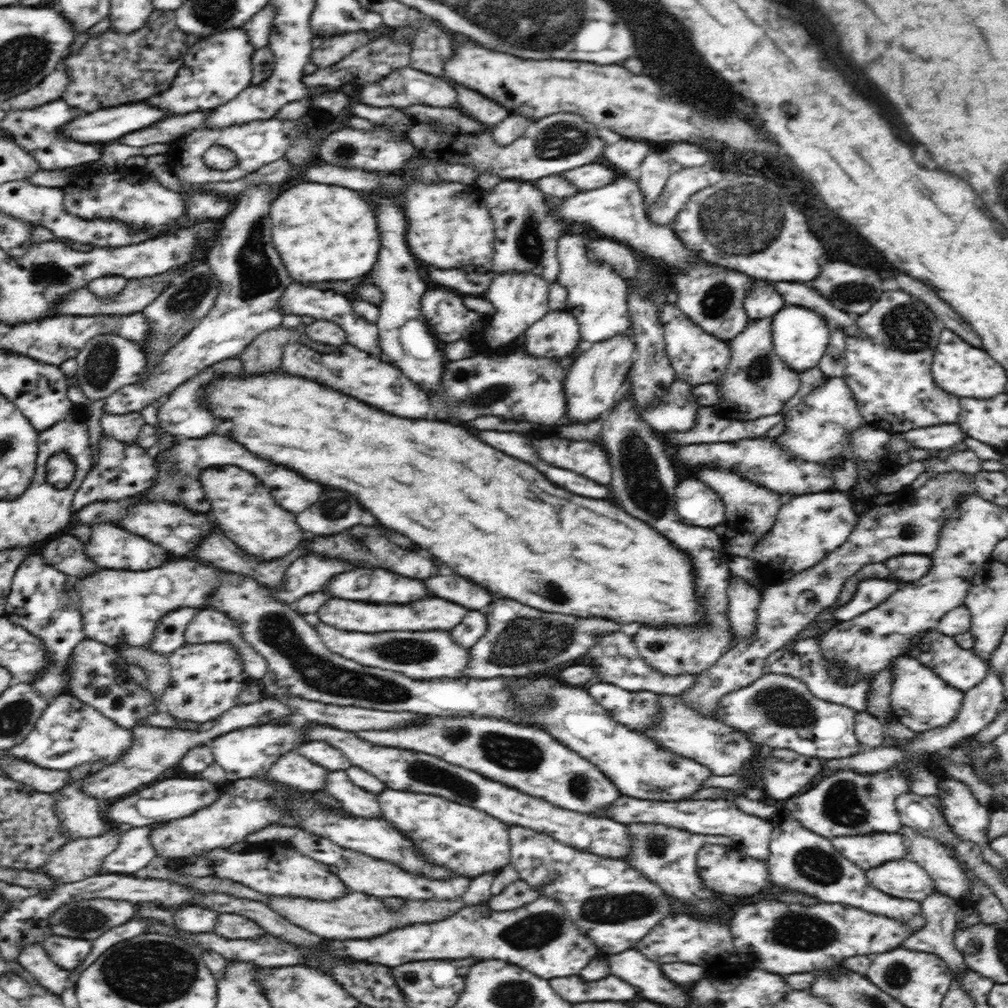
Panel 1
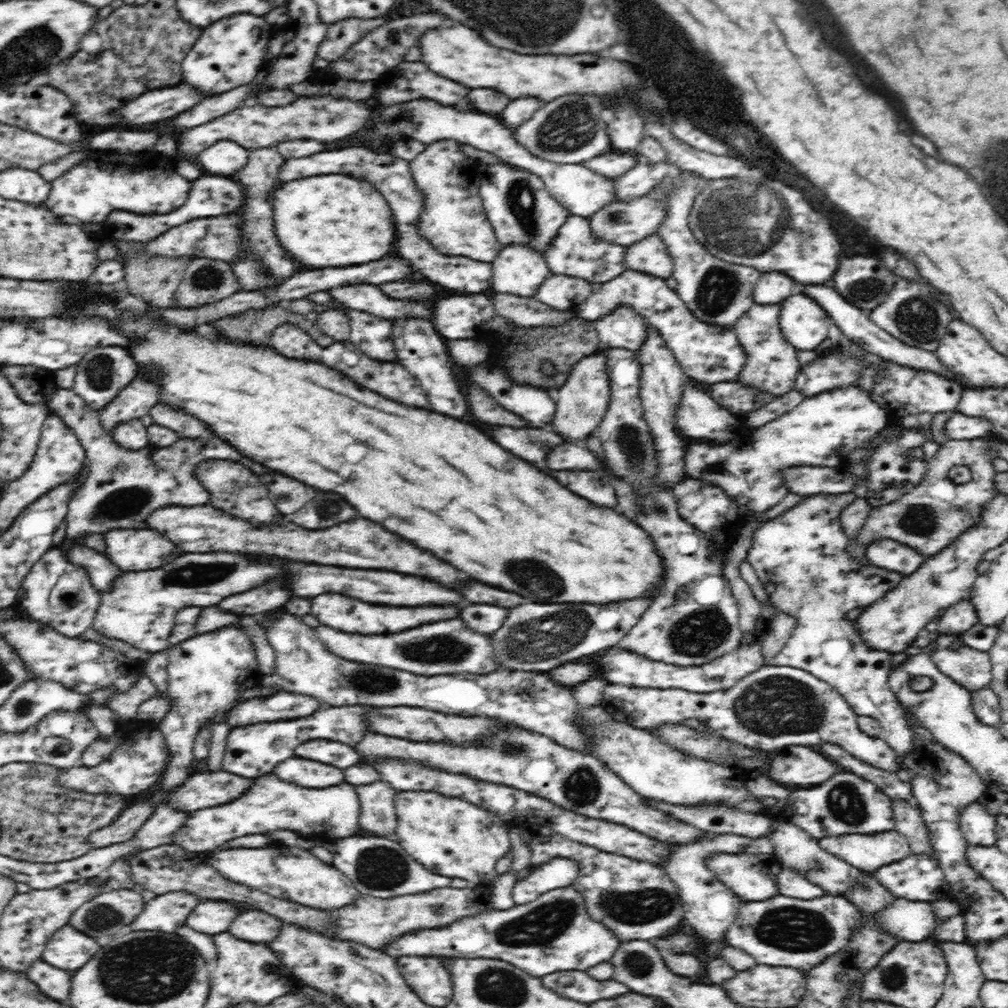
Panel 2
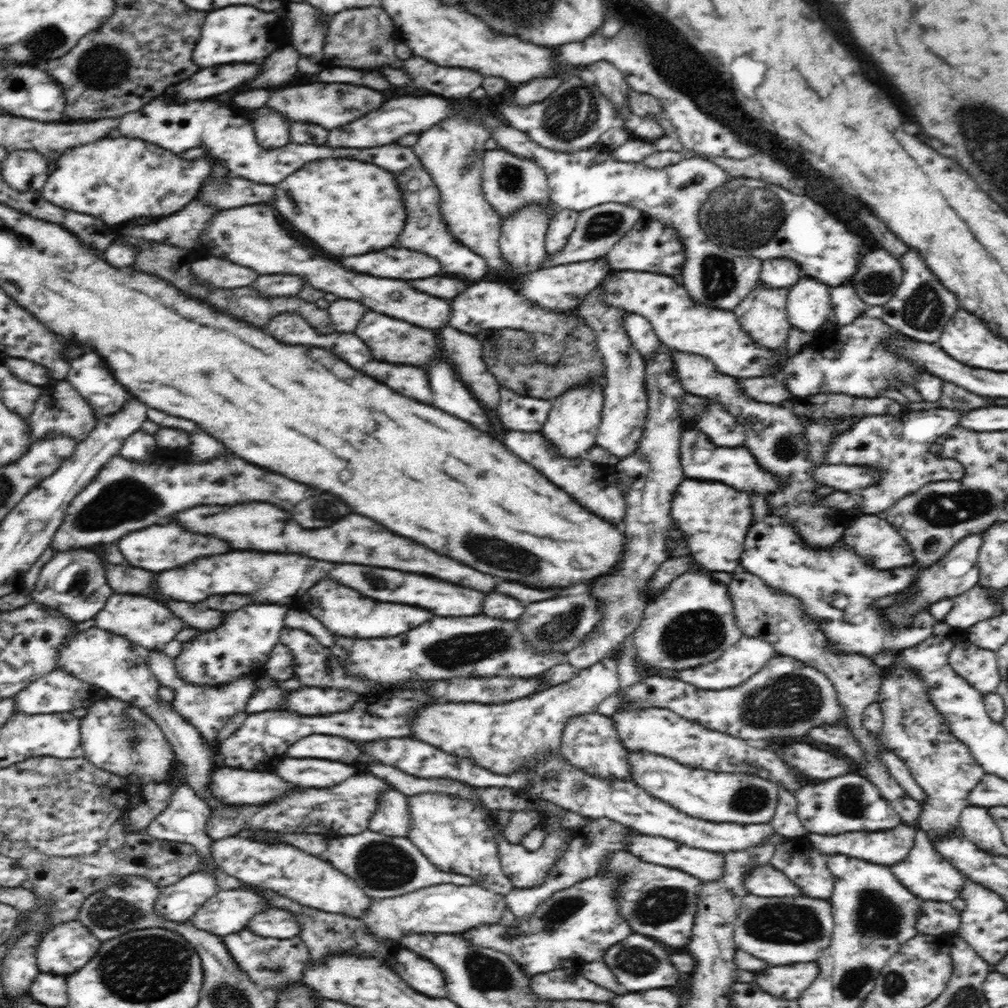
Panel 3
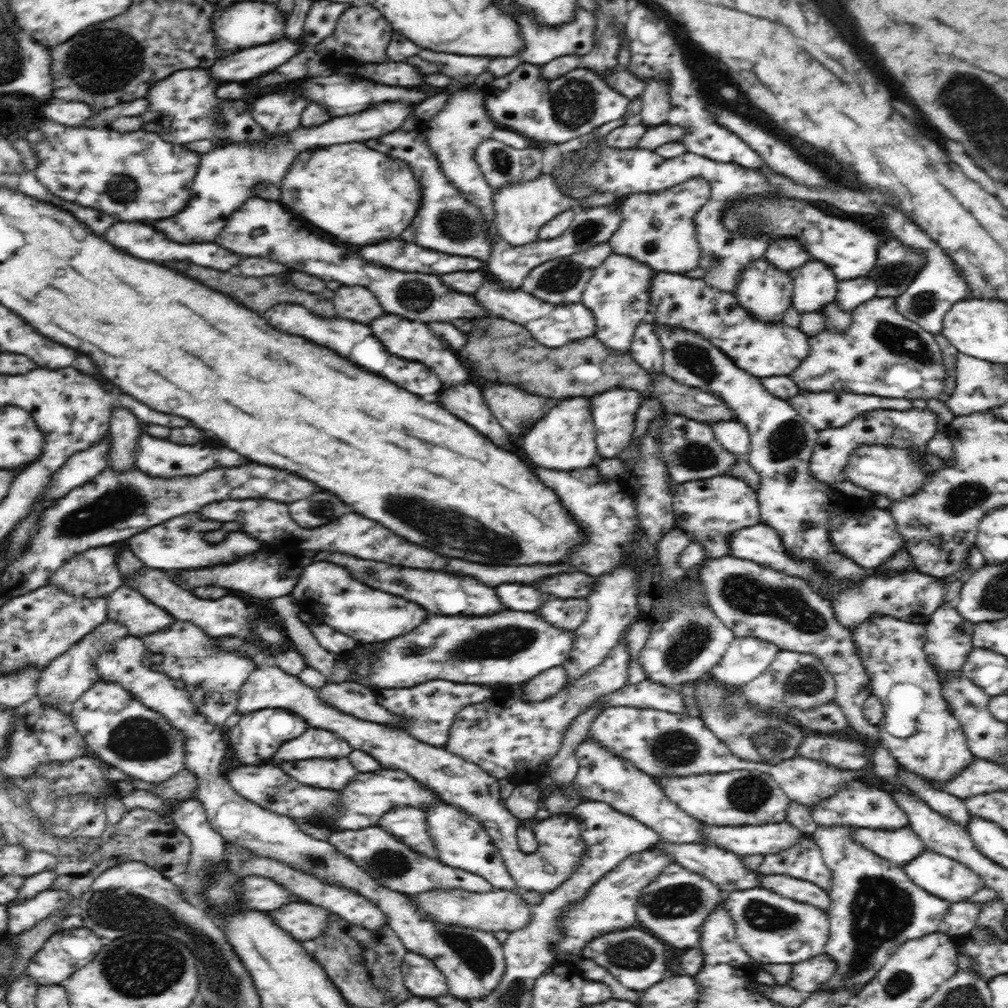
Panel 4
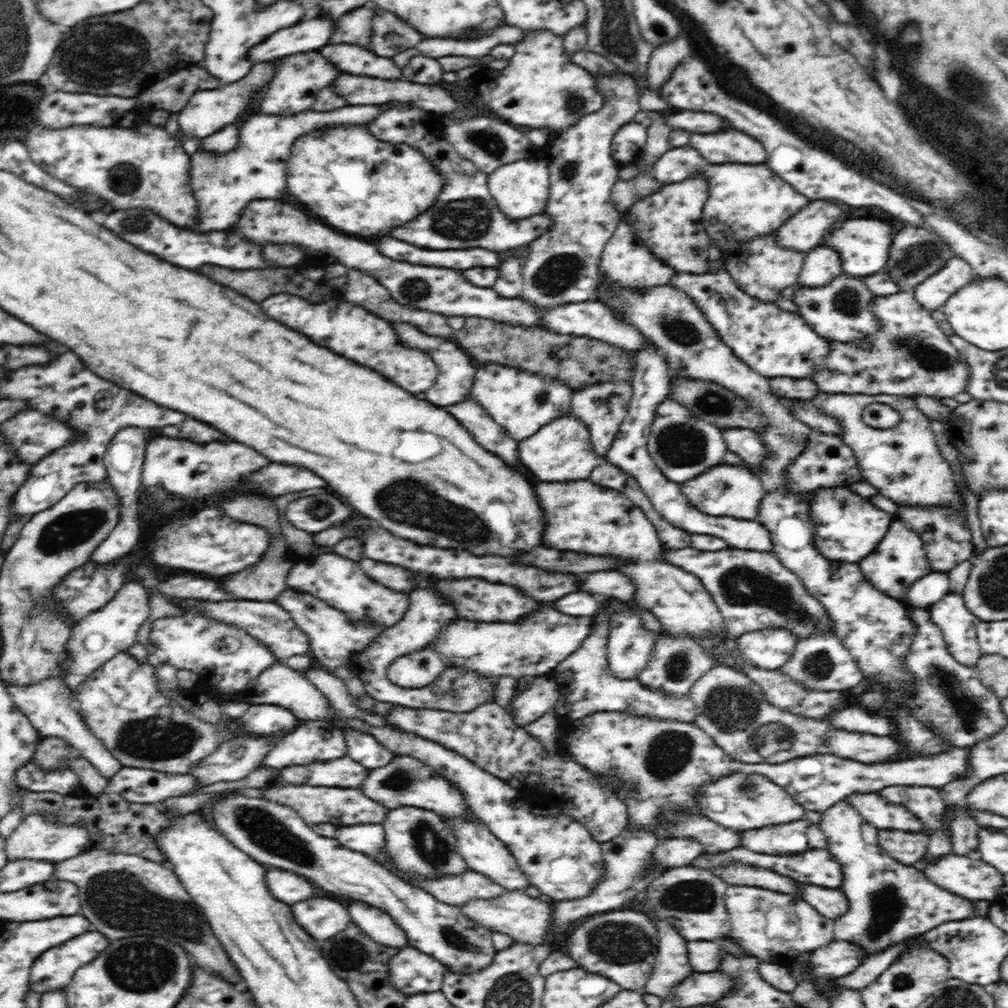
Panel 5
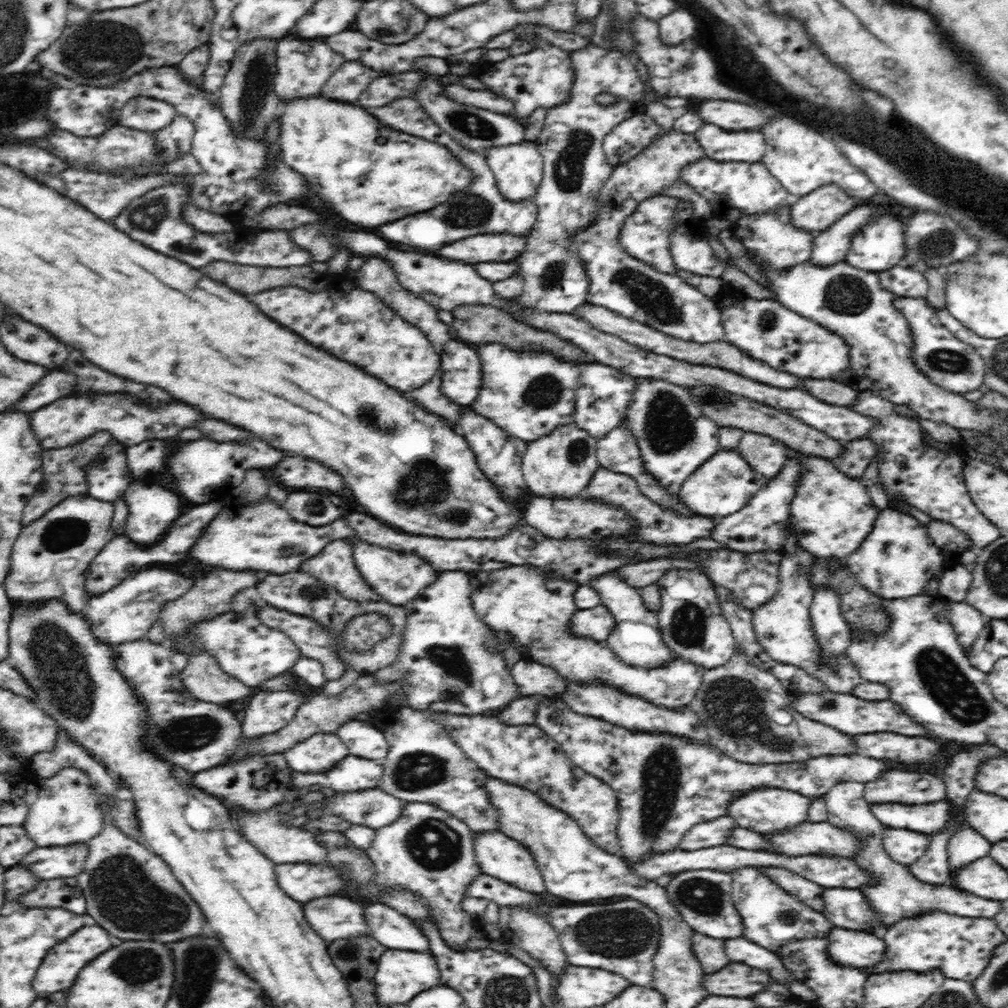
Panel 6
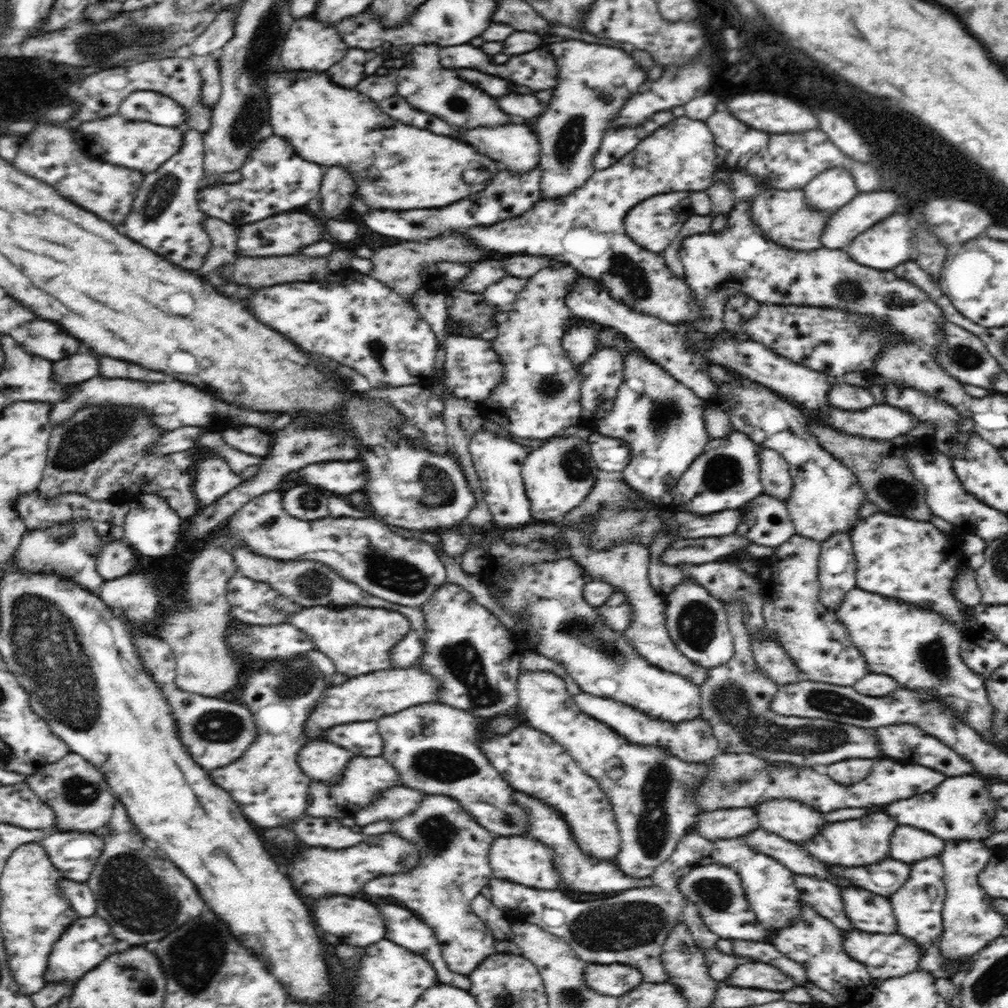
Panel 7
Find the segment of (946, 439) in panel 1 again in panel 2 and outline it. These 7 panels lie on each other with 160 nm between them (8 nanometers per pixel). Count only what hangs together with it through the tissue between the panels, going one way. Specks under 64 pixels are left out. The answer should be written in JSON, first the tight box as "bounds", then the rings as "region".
{"bounds":[944,412,992,440],"region":[[[955,412],[944,426],[948,439],[969,440],[992,436],[992,423],[978,417]]]}

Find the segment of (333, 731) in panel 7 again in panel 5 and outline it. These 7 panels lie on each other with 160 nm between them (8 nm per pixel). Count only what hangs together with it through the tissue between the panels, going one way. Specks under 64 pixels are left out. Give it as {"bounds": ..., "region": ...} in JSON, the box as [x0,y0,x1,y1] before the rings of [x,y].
{"bounds":[344,732,394,770],"region":[[[350,732],[344,736],[348,742],[348,756],[352,760],[358,760],[364,768],[372,770],[372,768],[382,768],[390,764],[394,755],[382,744],[378,744],[372,735],[364,736],[358,732]]]}

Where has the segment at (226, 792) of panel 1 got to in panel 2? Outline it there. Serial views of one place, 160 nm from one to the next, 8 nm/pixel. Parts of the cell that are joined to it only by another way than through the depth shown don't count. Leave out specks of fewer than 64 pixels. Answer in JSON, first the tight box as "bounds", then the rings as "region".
{"bounds":[172,774,360,854],"region":[[[274,774],[256,778],[251,782],[249,789],[236,800],[189,813],[184,824],[173,834],[172,844],[188,852],[204,854],[214,851],[218,846],[222,846],[234,838],[248,836],[248,834],[266,834],[272,830],[292,830],[302,836],[312,834],[312,838],[340,839],[352,836],[360,830],[360,802],[358,802],[358,794],[354,792],[354,786],[350,786],[350,784],[340,784],[334,788],[300,788],[296,784],[288,784],[284,780],[278,780]]]}

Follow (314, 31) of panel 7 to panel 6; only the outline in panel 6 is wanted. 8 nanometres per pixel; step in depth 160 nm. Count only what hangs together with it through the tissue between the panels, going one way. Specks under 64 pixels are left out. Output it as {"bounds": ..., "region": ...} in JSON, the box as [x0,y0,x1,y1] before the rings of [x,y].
{"bounds":[274,35,346,101],"region":[[[285,35],[277,42],[275,61],[277,71],[274,78],[274,91],[279,100],[284,101],[292,98],[310,98],[320,94],[322,86],[346,60],[339,52],[334,52],[324,38],[298,40],[293,36]]]}

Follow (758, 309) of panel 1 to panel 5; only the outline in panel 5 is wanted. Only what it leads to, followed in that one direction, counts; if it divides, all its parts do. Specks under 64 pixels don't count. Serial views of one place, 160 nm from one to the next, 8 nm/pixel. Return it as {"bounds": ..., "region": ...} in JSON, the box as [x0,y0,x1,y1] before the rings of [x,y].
{"bounds":[775,200,844,252],"region":[[[811,200],[806,204],[800,212],[796,212],[786,220],[787,222],[775,232],[777,244],[781,244],[782,248],[793,250],[794,252],[808,252],[812,248],[821,244],[824,236],[828,235],[830,230],[834,228],[834,222],[844,220],[844,214],[840,210],[843,206],[839,201],[826,200]]]}

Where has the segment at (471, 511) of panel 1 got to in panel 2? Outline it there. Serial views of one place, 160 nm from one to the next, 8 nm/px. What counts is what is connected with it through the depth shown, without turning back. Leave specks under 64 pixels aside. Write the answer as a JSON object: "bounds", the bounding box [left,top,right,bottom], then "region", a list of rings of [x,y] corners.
{"bounds":[68,298,666,604],"region":[[[98,298],[98,300],[92,300],[92,302],[82,300],[82,306],[72,308],[68,312],[68,316],[70,318],[74,318],[74,316],[102,316],[102,318],[108,318],[110,322],[114,322],[114,326],[122,334],[126,334],[130,340],[134,340],[134,346],[130,348],[132,356],[138,362],[142,362],[142,366],[148,370],[148,374],[156,372],[156,378],[160,380],[160,386],[162,386],[162,400],[172,404],[174,408],[182,408],[188,414],[194,414],[196,418],[206,422],[216,436],[226,440],[230,446],[234,446],[244,456],[248,456],[254,462],[260,462],[260,464],[264,464],[272,470],[280,470],[286,476],[296,478],[296,480],[300,480],[308,486],[342,494],[364,518],[382,524],[390,532],[400,534],[402,538],[406,538],[406,540],[414,542],[416,546],[436,554],[440,560],[446,560],[448,564],[456,566],[462,572],[468,572],[472,578],[476,578],[484,584],[504,588],[508,592],[516,592],[516,594],[528,598],[530,602],[538,604],[566,604],[566,602],[612,604],[612,602],[642,598],[642,596],[648,596],[650,592],[656,594],[662,580],[666,578],[664,564],[662,564],[662,558],[658,556],[658,552],[654,548],[654,542],[640,526],[636,526],[626,516],[614,512],[612,508],[600,508],[600,506],[590,504],[588,500],[584,500],[576,494],[572,494],[570,490],[560,486],[554,478],[542,474],[538,468],[534,468],[526,460],[522,460],[522,458],[518,458],[510,452],[504,452],[496,442],[492,442],[486,434],[482,434],[480,430],[476,430],[470,424],[458,422],[450,416],[442,416],[442,414],[428,412],[428,410],[422,410],[422,408],[408,408],[404,404],[396,404],[392,400],[386,400],[386,398],[382,398],[380,394],[376,394],[372,390],[356,386],[352,380],[348,380],[346,376],[342,376],[340,372],[336,372],[336,370],[332,370],[324,364],[304,362],[304,360],[302,362],[300,360],[290,360],[290,358],[284,358],[284,356],[276,354],[270,348],[238,346],[234,342],[226,342],[226,344],[210,342],[208,338],[202,338],[198,332],[182,332],[182,330],[172,328],[172,326],[158,326],[150,318],[144,318],[144,326],[142,326],[142,316],[136,310],[132,310],[132,308],[122,310],[114,302],[104,300],[104,298],[102,300]]]}

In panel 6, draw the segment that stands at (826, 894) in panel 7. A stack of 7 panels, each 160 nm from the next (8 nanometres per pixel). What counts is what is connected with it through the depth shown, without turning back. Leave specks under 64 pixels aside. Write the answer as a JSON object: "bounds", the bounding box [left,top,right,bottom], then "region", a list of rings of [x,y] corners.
{"bounds":[763,867,826,916],"region":[[[765,867],[763,874],[784,891],[796,896],[803,904],[826,916],[826,905],[824,905],[826,889],[824,887],[806,880],[806,877],[792,874],[785,868]]]}

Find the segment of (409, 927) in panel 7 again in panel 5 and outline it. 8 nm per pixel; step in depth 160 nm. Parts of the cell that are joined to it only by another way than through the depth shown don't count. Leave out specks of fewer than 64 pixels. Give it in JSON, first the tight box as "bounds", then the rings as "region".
{"bounds":[346,901,410,949],"region":[[[361,901],[350,902],[346,909],[350,912],[352,925],[357,925],[373,941],[397,949],[410,946],[406,933],[386,912]]]}

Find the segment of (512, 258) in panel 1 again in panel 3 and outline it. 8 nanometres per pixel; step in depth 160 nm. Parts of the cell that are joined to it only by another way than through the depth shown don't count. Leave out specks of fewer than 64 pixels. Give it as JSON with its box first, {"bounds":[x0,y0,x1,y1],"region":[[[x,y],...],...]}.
{"bounds":[482,148,550,218],"region":[[[502,148],[485,150],[482,158],[482,190],[488,204],[491,204],[500,218],[510,218],[518,208],[526,204],[550,204],[550,187],[545,170],[540,164],[516,156]]]}

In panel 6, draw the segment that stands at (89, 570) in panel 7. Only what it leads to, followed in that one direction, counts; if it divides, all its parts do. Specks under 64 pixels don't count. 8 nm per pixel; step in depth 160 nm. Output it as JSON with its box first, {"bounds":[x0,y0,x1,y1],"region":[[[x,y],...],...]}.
{"bounds":[5,495,114,614],"region":[[[90,495],[71,496],[62,499],[45,515],[33,520],[21,530],[13,543],[9,571],[5,578],[5,591],[13,606],[34,604],[46,600],[61,600],[71,612],[81,614],[92,596],[85,589],[85,574],[90,563],[101,552],[108,542],[111,532],[111,522],[114,515],[114,505]]]}

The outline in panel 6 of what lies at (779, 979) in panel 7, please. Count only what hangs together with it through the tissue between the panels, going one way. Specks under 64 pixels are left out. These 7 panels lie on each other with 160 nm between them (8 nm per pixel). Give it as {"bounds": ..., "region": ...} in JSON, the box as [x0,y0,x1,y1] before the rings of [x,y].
{"bounds":[703,964,772,997],"region":[[[730,964],[714,974],[704,975],[703,985],[712,996],[751,997],[765,991],[770,980],[772,978],[768,972],[750,968],[746,964]]]}

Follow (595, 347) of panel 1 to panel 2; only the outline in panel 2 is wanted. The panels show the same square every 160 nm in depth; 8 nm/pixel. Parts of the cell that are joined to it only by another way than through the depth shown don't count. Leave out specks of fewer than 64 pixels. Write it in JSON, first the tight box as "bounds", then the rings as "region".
{"bounds":[550,350,610,442],"region":[[[600,350],[593,355],[582,356],[571,368],[567,379],[558,388],[556,398],[556,411],[554,420],[550,424],[558,434],[562,434],[564,440],[572,438],[577,442],[586,440],[596,430],[609,408],[610,402],[610,379],[606,371],[606,353]]]}

